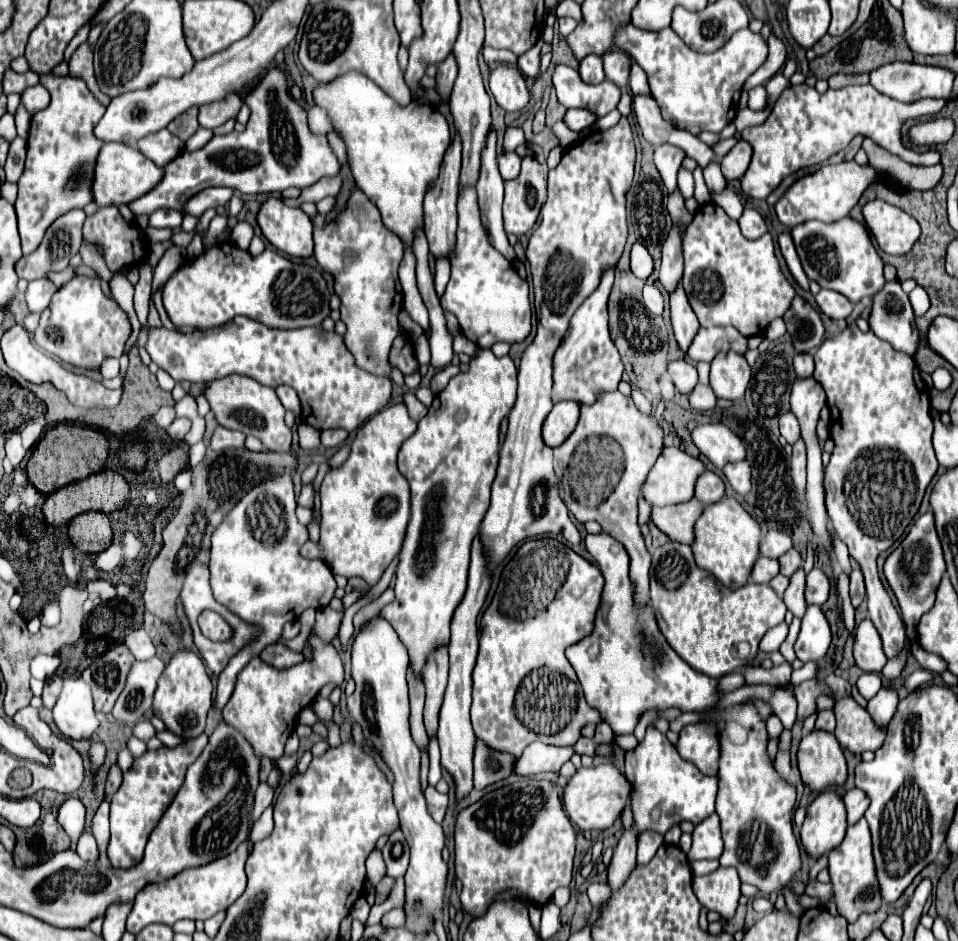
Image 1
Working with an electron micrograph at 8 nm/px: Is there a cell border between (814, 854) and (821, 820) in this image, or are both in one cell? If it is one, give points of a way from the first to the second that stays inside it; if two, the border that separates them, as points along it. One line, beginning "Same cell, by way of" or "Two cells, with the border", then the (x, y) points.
Same cell, by way of (819, 850)

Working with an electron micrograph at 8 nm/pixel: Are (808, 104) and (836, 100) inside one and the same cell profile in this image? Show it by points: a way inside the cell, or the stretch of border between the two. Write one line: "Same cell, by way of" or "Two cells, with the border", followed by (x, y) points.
Same cell, by way of (810, 107)

